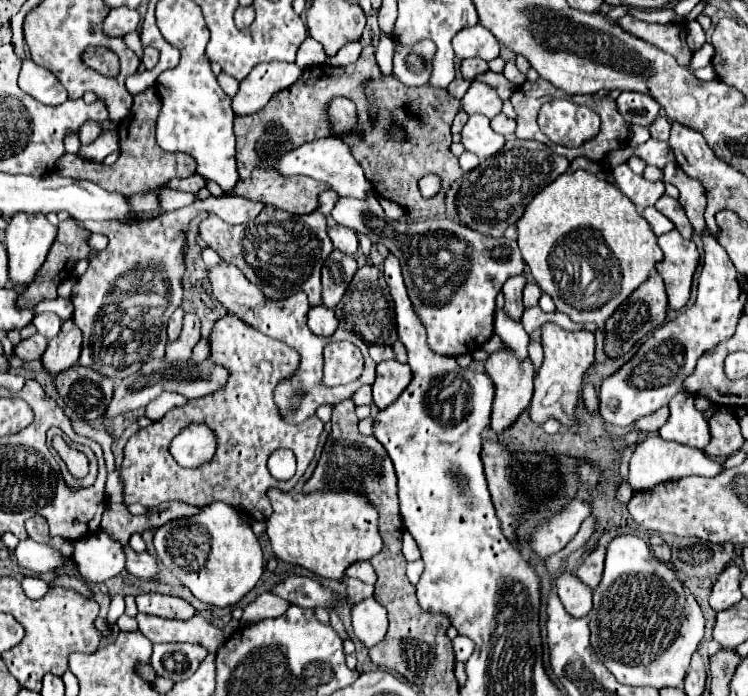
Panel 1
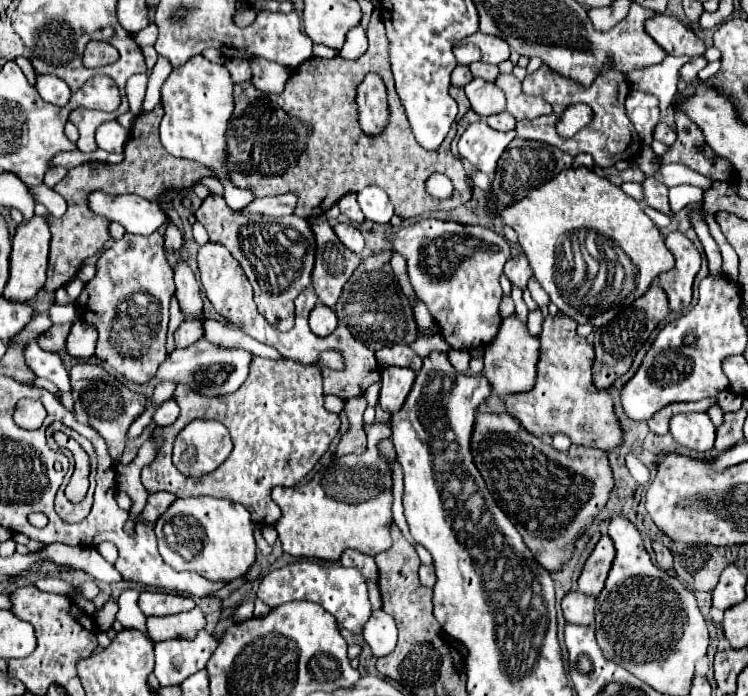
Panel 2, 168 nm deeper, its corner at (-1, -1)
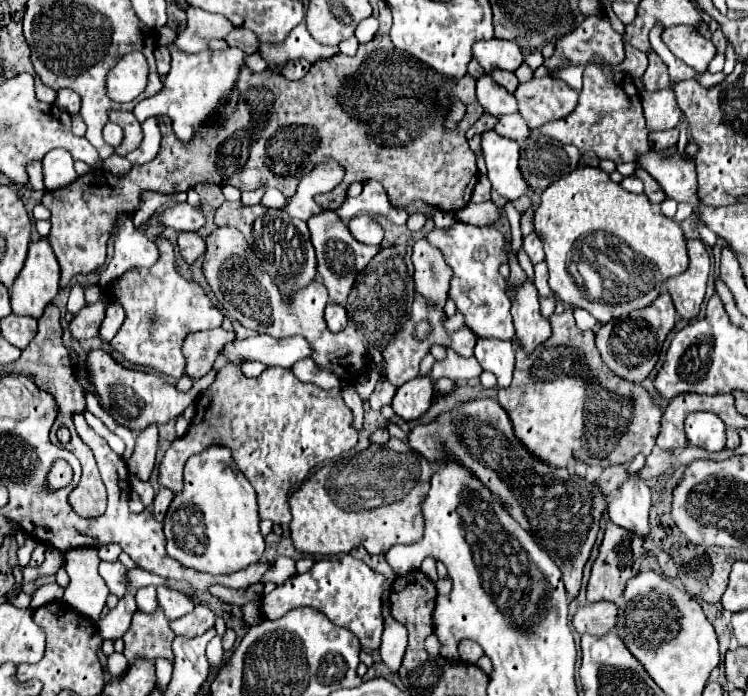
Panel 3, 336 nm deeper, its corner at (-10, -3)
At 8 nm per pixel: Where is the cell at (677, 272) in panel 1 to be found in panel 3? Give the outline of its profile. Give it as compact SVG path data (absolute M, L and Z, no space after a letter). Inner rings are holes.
M687 240L687 252L689 268L679 276L669 278L665 286L673 298L677 314L685 320L691 320L699 314L705 296L709 278L709 254L701 240Z

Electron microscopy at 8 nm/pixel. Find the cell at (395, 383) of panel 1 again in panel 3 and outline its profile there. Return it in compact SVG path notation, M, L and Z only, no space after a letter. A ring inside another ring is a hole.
M417 376L415 380L409 380L407 384L399 386L391 402L391 408L403 420L415 420L423 412L427 412L427 408L431 406L431 400L433 400L431 380L427 376Z

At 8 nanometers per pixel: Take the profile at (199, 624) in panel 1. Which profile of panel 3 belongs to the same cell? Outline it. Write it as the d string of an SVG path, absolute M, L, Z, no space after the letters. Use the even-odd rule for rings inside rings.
M195 606L195 610L187 616L181 616L179 620L171 622L171 630L177 636L187 636L187 638L195 638L205 634L209 628L213 628L215 624L215 614L205 608L205 606Z

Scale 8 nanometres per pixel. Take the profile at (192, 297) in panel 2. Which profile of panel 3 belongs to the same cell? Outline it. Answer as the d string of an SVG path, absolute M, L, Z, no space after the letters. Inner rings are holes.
M181 232L177 238L179 244L179 254L185 260L185 264L195 264L203 256L205 242L197 232Z

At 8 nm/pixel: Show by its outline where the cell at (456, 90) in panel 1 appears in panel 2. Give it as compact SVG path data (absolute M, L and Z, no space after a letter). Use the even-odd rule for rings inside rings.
M456 66L454 72L452 72L452 86L466 86L468 82L472 80L472 74L470 74L470 68L468 66Z

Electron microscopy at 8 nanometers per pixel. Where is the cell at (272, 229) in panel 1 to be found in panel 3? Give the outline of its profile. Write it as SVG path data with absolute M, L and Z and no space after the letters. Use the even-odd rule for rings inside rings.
M223 202L215 212L215 224L231 226L243 232L249 248L261 260L263 270L275 280L277 288L283 292L287 304L291 304L291 296L305 288L311 280L315 280L315 248L309 238L309 228L305 222L287 216L281 210L269 210L263 206L243 206L241 202Z

